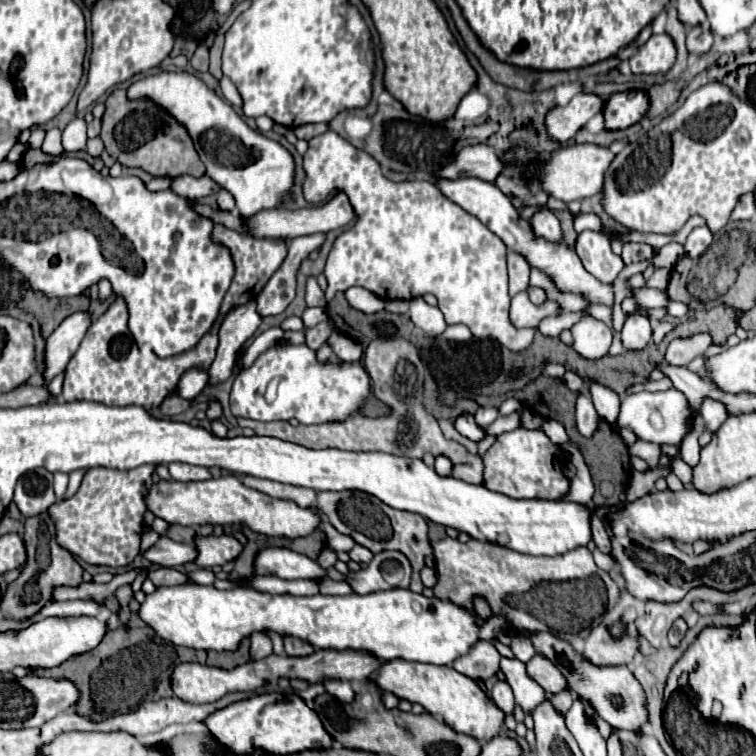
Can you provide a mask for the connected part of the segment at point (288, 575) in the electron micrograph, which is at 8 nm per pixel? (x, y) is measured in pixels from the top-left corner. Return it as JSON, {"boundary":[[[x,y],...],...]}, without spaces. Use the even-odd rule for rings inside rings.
{"boundary":[[[268,547],[260,551],[254,567],[258,575],[274,575],[280,579],[322,581],[326,577],[326,571],[318,565],[318,561],[312,561],[306,555],[280,547]]]}

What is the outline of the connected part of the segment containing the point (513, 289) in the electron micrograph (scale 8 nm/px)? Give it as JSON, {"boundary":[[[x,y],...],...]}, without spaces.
{"boundary":[[[514,251],[506,253],[508,261],[508,283],[510,283],[510,295],[516,295],[524,289],[528,289],[528,277],[530,277],[530,265],[524,257],[520,257]]]}

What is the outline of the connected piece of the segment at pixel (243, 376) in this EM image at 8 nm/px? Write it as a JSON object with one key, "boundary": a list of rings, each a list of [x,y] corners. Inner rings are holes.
{"boundary":[[[278,343],[266,349],[248,369],[242,369],[234,379],[230,393],[230,411],[234,417],[248,417],[256,421],[290,421],[298,419],[302,425],[342,423],[350,415],[358,415],[360,407],[372,393],[370,377],[360,361],[354,363],[320,363],[316,351],[306,343],[290,345]],[[280,377],[276,401],[266,403],[264,391],[268,383]]]}

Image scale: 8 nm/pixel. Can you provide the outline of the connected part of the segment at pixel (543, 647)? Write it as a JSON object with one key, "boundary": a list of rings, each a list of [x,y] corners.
{"boundary":[[[534,633],[534,635],[530,635],[530,641],[532,641],[536,653],[550,661],[554,661],[554,657],[558,653],[566,653],[566,657],[572,663],[572,669],[562,673],[562,675],[566,675],[566,687],[570,687],[570,691],[574,691],[578,695],[578,699],[582,699],[582,703],[586,703],[590,709],[594,709],[594,713],[600,719],[604,719],[612,729],[632,731],[636,737],[642,733],[642,727],[648,721],[646,693],[626,665],[594,667],[594,663],[586,663],[586,659],[582,659],[582,655],[574,647],[566,645],[562,639],[558,639],[556,635],[550,635],[550,633]]]}

